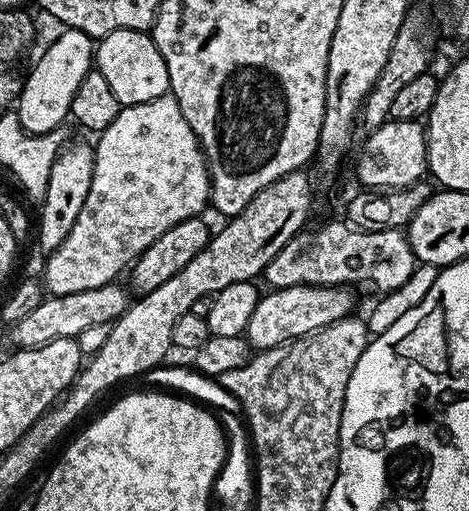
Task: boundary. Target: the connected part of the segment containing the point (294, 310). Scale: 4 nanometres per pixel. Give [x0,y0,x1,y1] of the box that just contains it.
[244,285,355,351]

